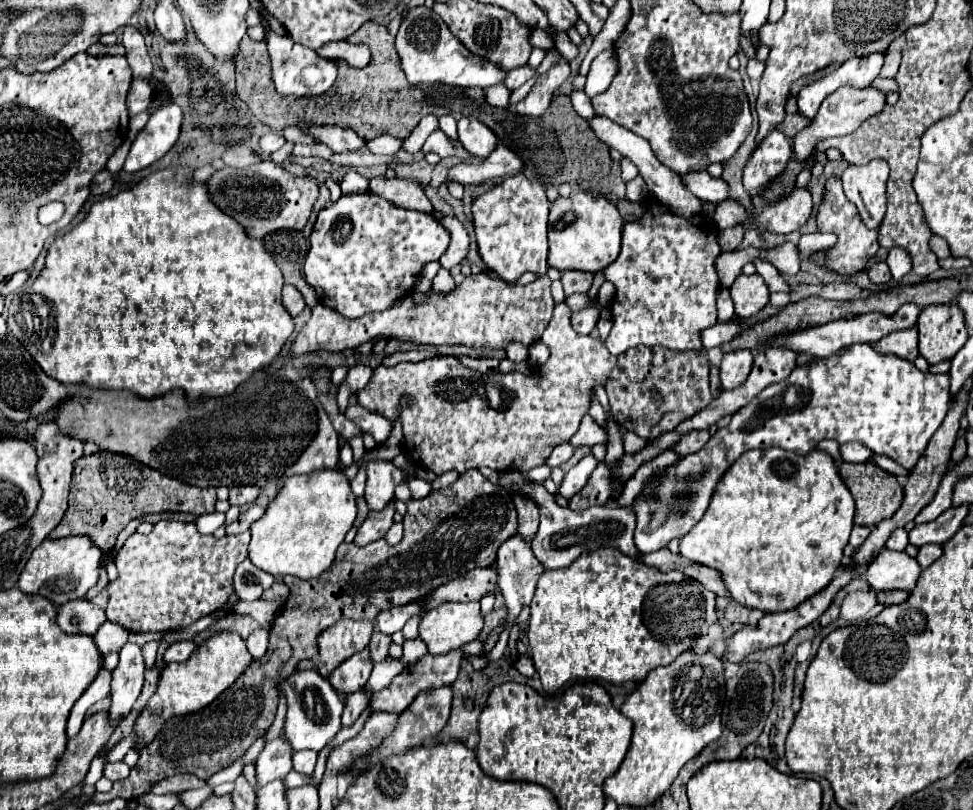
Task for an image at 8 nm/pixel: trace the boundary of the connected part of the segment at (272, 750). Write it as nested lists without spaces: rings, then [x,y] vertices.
[[[283,737],[269,741],[255,763],[257,777],[259,777],[257,789],[267,785],[267,781],[275,781],[275,779],[287,775],[293,769],[291,757],[293,757],[293,749],[291,749],[289,741],[285,741]]]

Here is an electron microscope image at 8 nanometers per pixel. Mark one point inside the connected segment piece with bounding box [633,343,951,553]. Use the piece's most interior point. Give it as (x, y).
(884, 401)

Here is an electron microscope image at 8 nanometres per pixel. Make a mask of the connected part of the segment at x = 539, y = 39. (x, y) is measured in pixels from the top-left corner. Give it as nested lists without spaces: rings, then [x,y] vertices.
[[[533,29],[531,33],[529,33],[529,43],[533,45],[533,47],[539,47],[539,49],[551,49],[553,45],[551,45],[551,39],[541,31],[541,29]]]

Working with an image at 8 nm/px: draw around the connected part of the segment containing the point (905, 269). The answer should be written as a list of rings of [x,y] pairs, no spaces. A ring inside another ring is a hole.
[[[895,247],[889,251],[889,257],[887,257],[887,265],[891,269],[891,275],[895,281],[899,281],[901,277],[905,277],[909,271],[911,271],[911,259],[907,255],[907,251]]]

